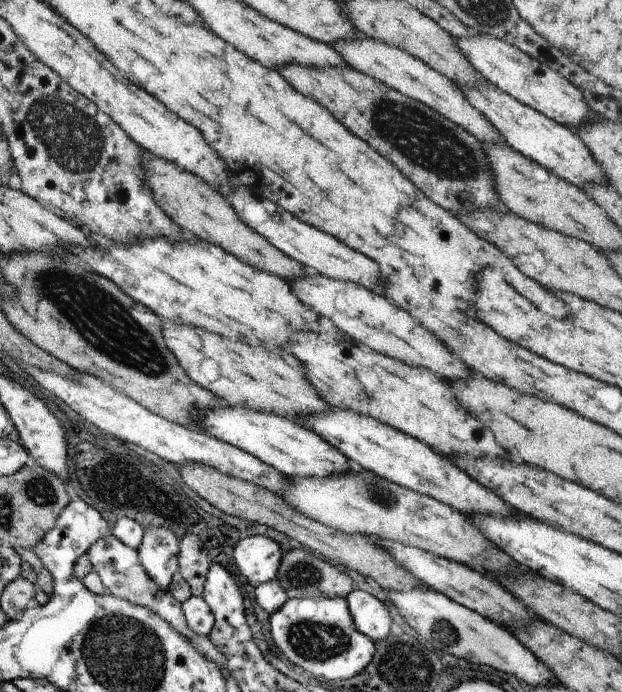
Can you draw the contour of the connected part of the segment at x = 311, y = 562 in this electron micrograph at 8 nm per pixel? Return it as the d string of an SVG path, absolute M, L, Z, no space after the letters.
M296 548L283 556L282 567L279 569L276 577L278 583L286 590L289 598L307 598L320 599L346 596L353 592L355 583L352 578L344 572L340 572L332 563L329 563L321 556L306 548Z

